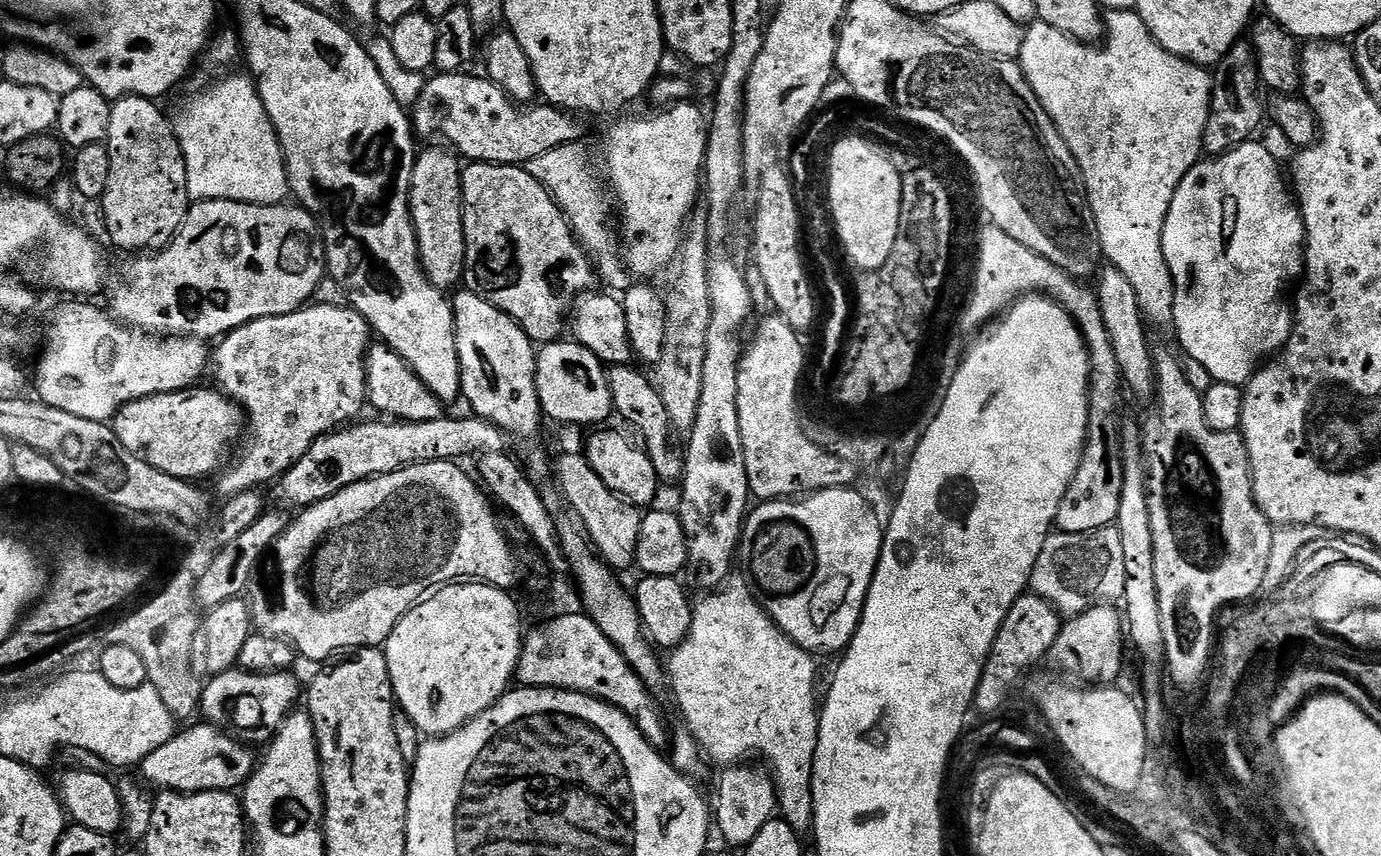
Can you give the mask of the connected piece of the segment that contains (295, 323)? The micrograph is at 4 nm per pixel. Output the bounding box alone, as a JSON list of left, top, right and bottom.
[210,302,374,498]

